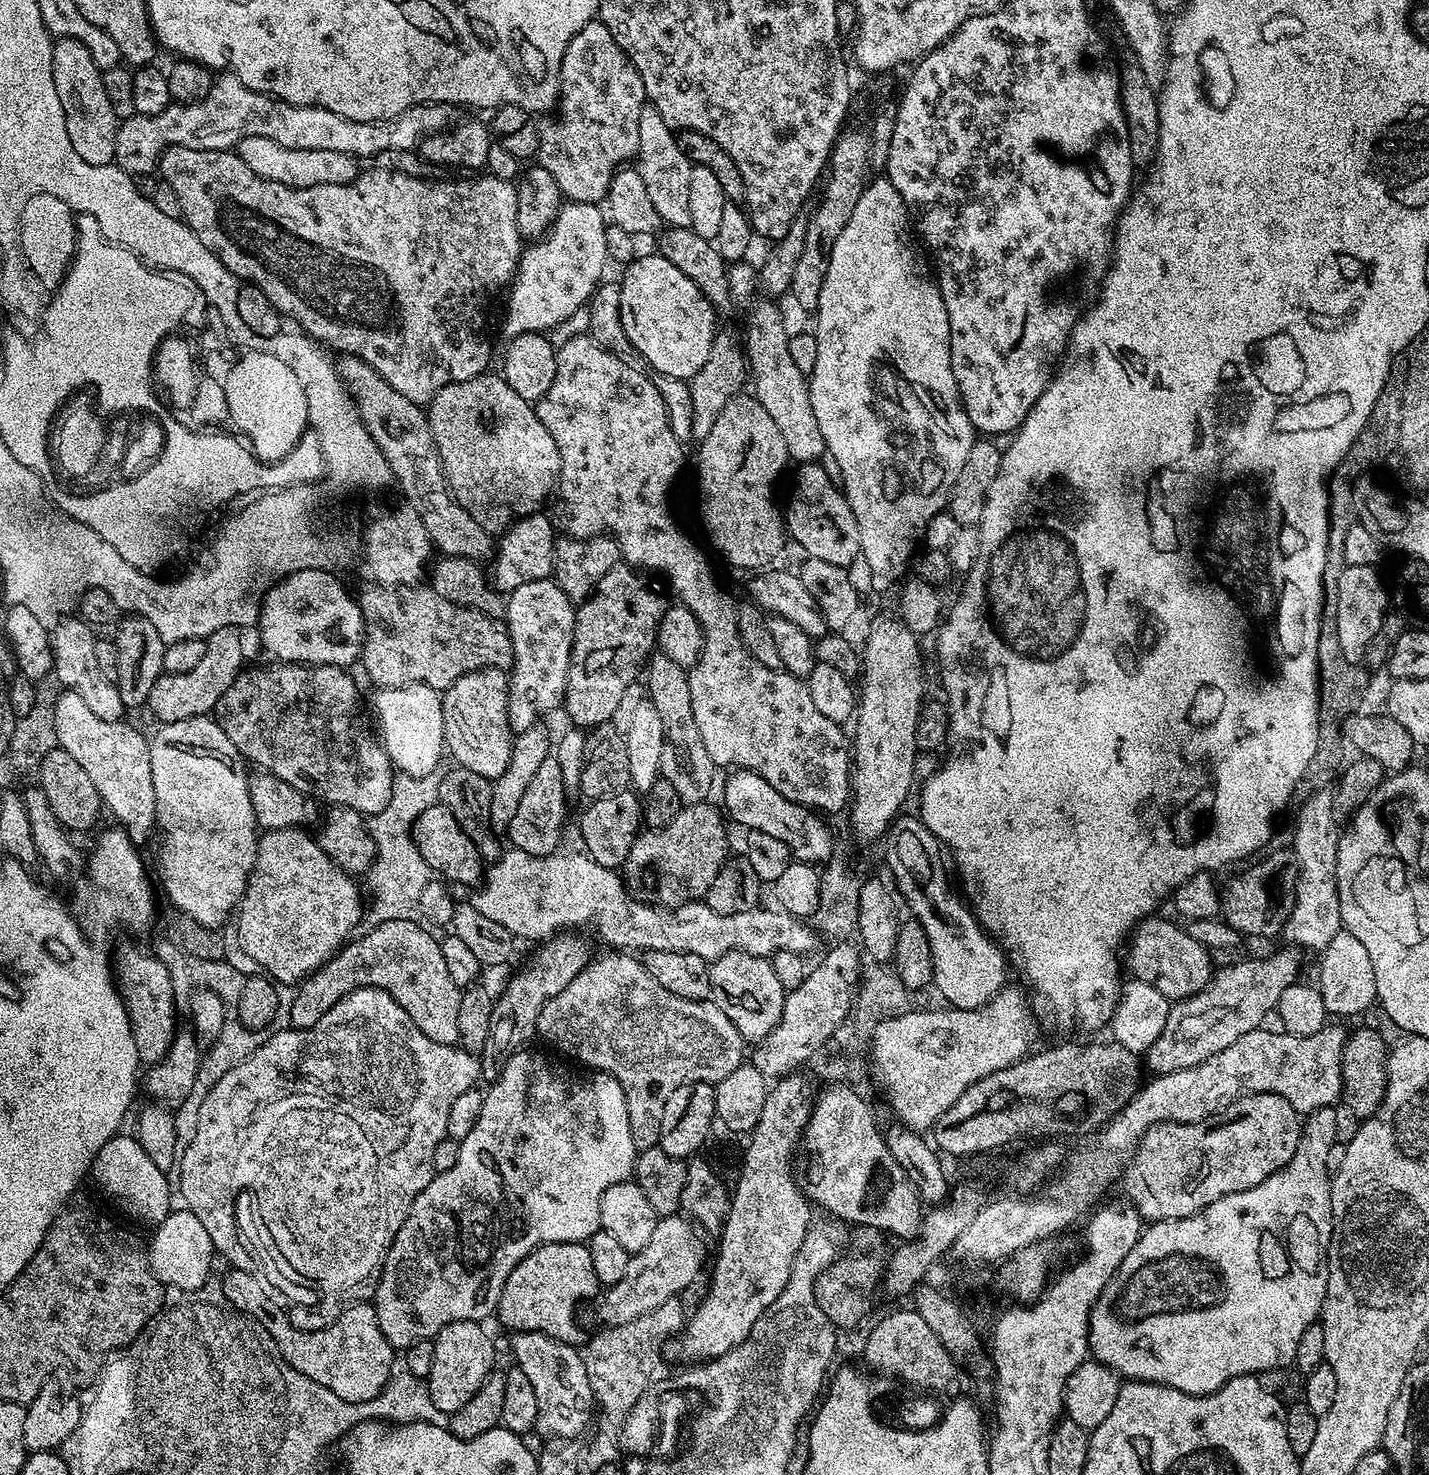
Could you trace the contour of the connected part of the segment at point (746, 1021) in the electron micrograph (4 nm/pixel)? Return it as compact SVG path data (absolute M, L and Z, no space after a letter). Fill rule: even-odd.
M726 952L715 957L708 965L710 982L717 993L721 992L730 1003L748 1016L735 1017L736 1027L744 1035L749 1045L755 1046L765 1040L770 1030L782 1018L786 990L774 974L771 959L763 956L752 956L749 952Z

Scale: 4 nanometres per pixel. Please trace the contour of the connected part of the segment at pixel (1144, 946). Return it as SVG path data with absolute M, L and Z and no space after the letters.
M1156 919L1139 921L1131 933L1132 945L1128 952L1132 955L1132 974L1135 979L1155 985L1168 1001L1190 999L1211 983L1214 975L1213 953L1202 942L1190 938L1180 924L1178 926L1168 920Z

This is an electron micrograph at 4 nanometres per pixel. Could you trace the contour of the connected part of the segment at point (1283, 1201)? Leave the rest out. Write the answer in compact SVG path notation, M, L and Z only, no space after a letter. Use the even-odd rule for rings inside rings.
M1304 1144L1304 1148L1296 1148L1294 1158L1285 1168L1279 1168L1270 1178L1266 1178L1260 1183L1264 1187L1264 1212L1268 1216L1276 1216L1276 1224L1288 1224L1292 1228L1292 1244L1284 1240L1284 1228L1272 1228L1272 1232L1256 1232L1256 1236L1248 1236L1244 1228L1236 1228L1236 1200L1231 1200L1229 1196L1224 1196L1218 1202L1214 1202L1209 1208L1202 1212L1197 1212L1194 1216L1188 1216L1184 1220L1161 1220L1153 1223L1152 1228L1141 1235L1138 1243L1132 1247L1130 1254L1120 1263L1118 1273L1119 1279L1124 1279L1124 1305L1119 1308L1116 1303L1120 1300L1120 1292L1115 1286L1107 1289L1103 1297L1102 1306L1095 1307L1091 1315L1089 1329L1090 1352L1101 1364L1115 1369L1121 1377L1134 1380L1151 1380L1153 1384L1169 1384L1171 1388L1177 1388L1183 1392L1193 1394L1207 1394L1216 1392L1227 1380L1233 1376L1246 1376L1249 1374L1259 1374L1264 1369L1284 1366L1295 1357L1296 1347L1302 1338L1304 1331L1310 1325L1317 1323L1322 1309L1328 1299L1328 1289L1330 1287L1330 1275L1328 1276L1328 1247L1334 1244L1334 1216L1332 1220L1332 1196L1334 1200L1334 1180L1329 1177L1324 1180L1324 1164L1320 1164L1320 1144ZM1300 1224L1304 1224L1304 1240L1300 1240Z

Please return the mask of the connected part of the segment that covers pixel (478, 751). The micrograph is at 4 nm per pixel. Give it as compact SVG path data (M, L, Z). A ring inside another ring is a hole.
M475 670L456 676L443 689L438 707L442 744L447 755L449 752L460 768L468 768L474 774L482 774L487 780L494 781L504 773L512 745L510 732L508 736L504 729L508 724L508 716L504 713L505 701L496 697L496 680L490 673L488 670Z

